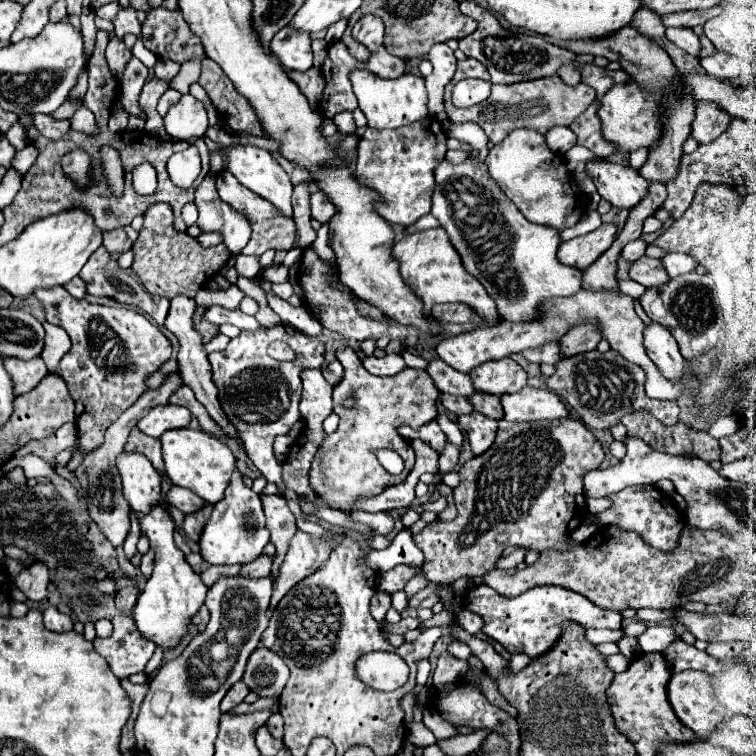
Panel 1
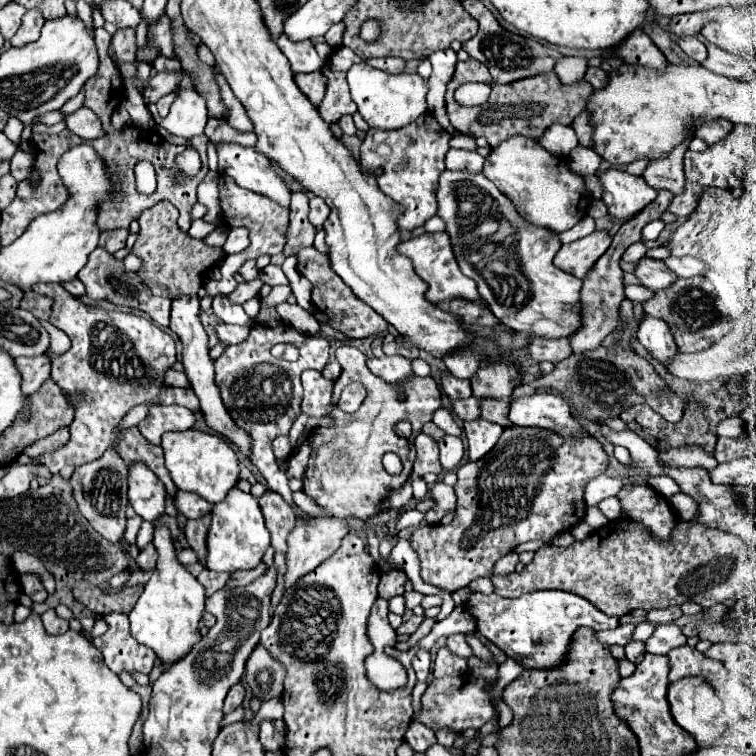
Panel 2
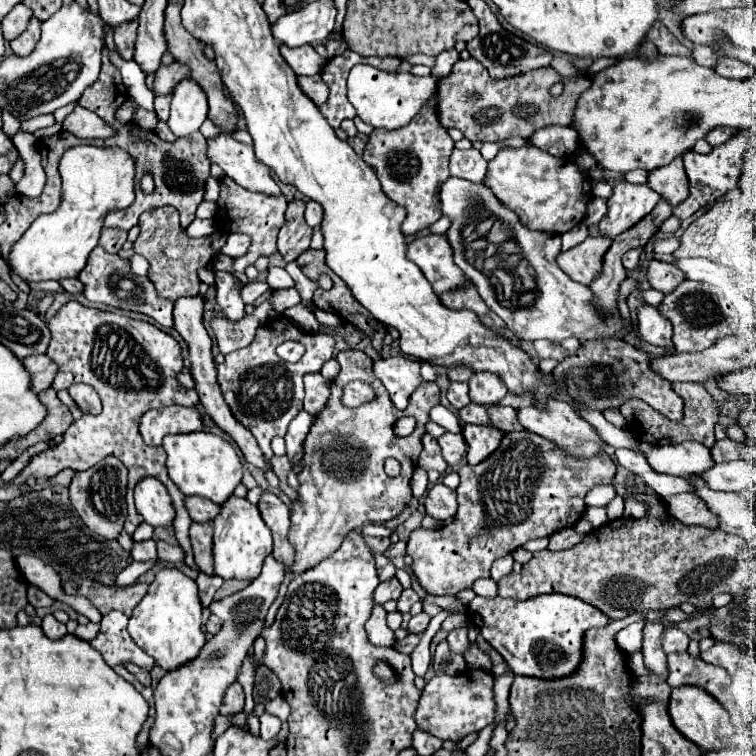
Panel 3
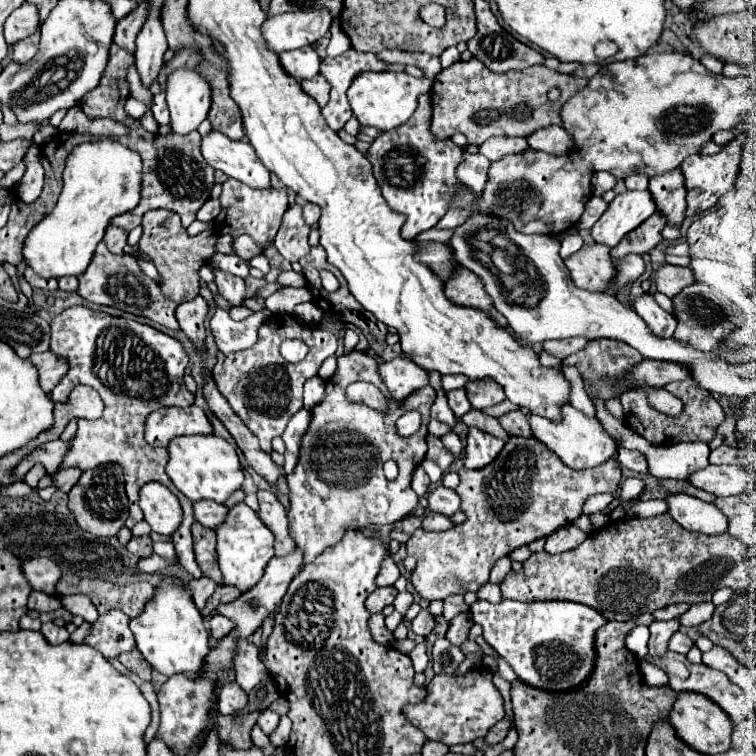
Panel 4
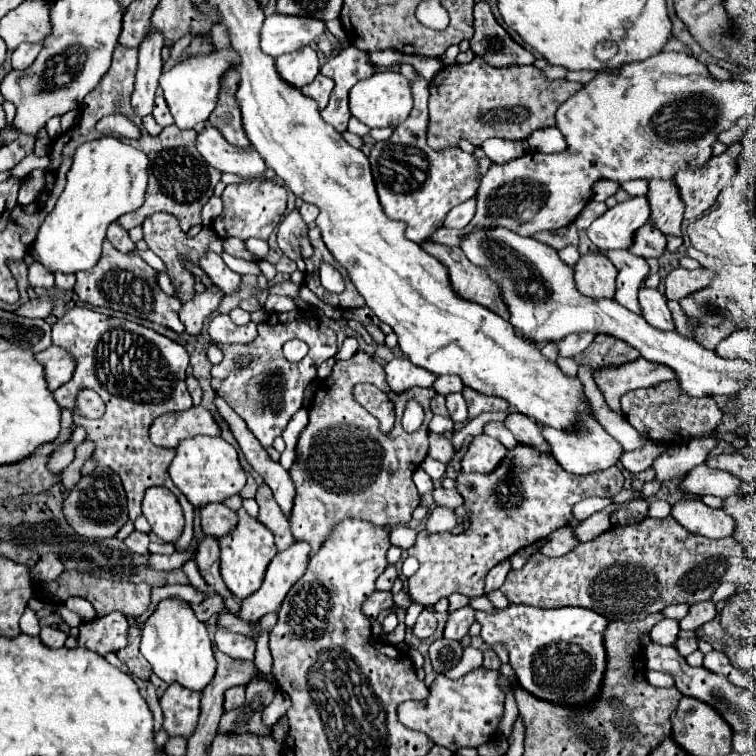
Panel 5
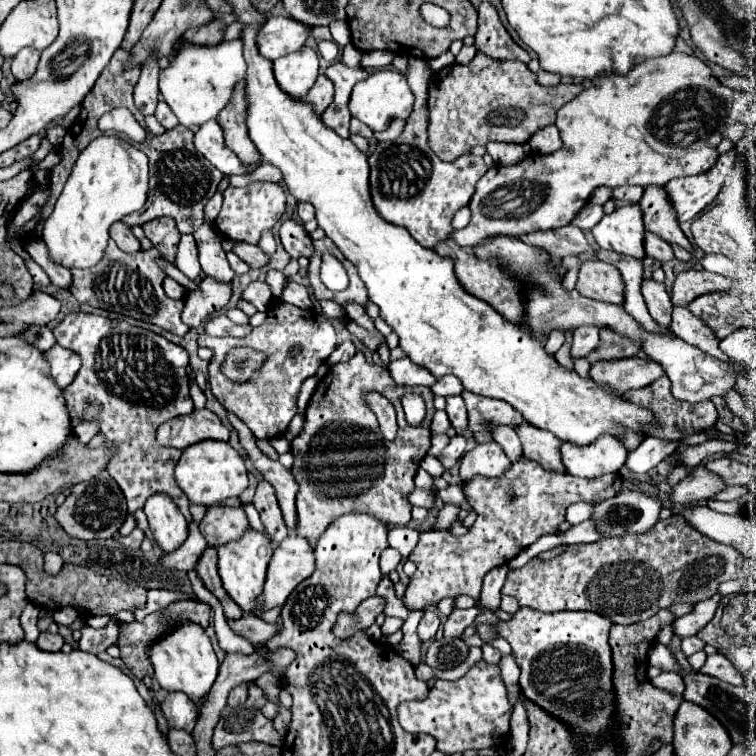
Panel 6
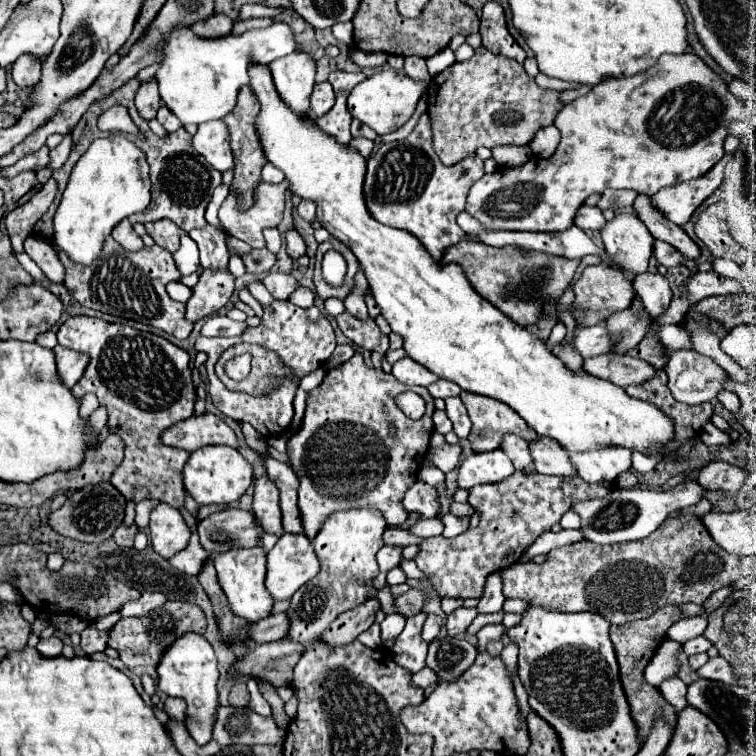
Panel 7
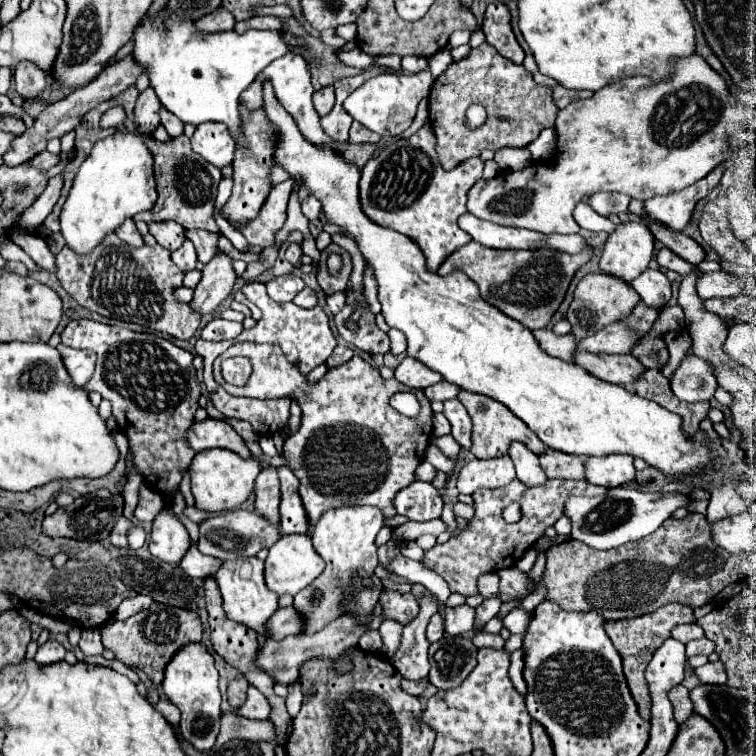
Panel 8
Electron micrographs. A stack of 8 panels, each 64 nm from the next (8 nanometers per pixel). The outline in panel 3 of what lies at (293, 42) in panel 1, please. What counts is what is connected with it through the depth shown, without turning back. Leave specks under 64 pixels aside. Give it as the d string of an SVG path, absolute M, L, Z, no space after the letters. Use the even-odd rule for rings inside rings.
M312 46L280 48L280 54L288 62L288 66L294 70L296 76L314 76L324 66L324 58Z

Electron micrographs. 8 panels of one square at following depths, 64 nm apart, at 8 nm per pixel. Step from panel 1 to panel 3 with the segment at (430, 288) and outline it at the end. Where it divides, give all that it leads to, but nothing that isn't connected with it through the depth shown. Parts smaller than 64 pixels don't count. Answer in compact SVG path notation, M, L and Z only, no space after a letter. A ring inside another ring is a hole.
M430 234L426 238L416 238L412 244L408 244L408 258L420 266L424 276L434 286L436 294L468 282L452 260L452 248L446 236Z

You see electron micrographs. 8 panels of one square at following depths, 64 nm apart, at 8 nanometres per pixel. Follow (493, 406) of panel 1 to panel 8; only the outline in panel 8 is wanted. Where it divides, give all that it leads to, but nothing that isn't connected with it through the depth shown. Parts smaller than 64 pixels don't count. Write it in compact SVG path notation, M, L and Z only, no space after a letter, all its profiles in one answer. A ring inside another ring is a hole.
M550 450L540 456L540 464L548 478L570 478L570 480L584 480L584 458L562 454L558 450Z

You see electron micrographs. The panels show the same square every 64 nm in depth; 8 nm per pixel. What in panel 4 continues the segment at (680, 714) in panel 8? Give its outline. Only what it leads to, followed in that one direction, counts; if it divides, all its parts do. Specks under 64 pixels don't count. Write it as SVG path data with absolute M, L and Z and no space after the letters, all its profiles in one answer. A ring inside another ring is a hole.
M640 660L640 668L642 668L646 684L650 684L650 686L666 686L668 684L668 676L660 668L656 668L652 664L646 664L644 660Z

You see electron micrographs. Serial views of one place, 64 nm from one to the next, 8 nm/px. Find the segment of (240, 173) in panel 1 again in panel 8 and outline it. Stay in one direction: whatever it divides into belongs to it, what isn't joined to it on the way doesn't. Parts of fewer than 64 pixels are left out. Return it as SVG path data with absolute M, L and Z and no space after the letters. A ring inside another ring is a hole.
M218 122L198 124L190 140L192 140L192 150L218 168L230 164L234 158L234 140L228 136L224 124Z

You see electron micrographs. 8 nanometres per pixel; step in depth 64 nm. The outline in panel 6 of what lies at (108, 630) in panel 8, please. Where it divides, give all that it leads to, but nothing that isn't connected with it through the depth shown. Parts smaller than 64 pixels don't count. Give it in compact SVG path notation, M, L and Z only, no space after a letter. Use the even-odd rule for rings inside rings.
M178 600L178 602L172 602L168 604L166 608L158 610L158 612L152 612L148 614L142 622L122 622L120 624L120 636L118 636L118 648L122 652L122 660L124 664L130 668L130 672L136 676L136 678L144 678L144 676L154 676L154 668L150 664L150 658L148 658L148 648L150 644L154 644L154 640L160 640L162 636L174 632L174 628L178 628L180 624L184 622L192 622L192 624L198 624L202 628L208 628L208 616L210 616L210 606L204 604L204 602L194 602L194 600Z

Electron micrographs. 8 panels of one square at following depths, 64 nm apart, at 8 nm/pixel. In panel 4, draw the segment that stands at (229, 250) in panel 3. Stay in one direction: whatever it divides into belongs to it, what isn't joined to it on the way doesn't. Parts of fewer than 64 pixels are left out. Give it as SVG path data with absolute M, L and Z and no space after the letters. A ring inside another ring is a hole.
M240 236L236 242L234 242L234 250L238 256L242 256L244 260L250 260L258 254L262 254L264 250L250 238L250 236Z

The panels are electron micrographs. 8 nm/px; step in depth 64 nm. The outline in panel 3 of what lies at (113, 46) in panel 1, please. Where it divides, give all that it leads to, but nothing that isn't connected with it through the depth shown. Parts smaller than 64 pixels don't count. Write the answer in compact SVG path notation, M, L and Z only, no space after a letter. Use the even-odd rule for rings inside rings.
M134 18L126 24L118 24L114 28L114 42L116 42L116 48L124 60L132 60L132 56L134 56L136 30L138 30L138 18Z

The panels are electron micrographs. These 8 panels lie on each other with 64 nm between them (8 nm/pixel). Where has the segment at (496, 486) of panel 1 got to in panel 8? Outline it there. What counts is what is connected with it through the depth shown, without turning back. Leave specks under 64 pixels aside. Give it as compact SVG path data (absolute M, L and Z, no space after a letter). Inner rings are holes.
M512 480L512 484L498 490L478 490L474 492L474 516L464 532L428 550L424 564L436 570L450 584L452 592L474 596L478 594L478 576L506 566L516 566L516 562L528 548L532 548L544 530L564 514L564 502L570 496L586 496L586 480L548 480L544 486L534 488L524 486L520 480ZM512 502L522 504L522 520L516 524L508 524L502 518L502 510ZM382 590L378 604L382 606L382 618L384 620L396 620L404 626L418 616L418 600L414 594L400 594Z

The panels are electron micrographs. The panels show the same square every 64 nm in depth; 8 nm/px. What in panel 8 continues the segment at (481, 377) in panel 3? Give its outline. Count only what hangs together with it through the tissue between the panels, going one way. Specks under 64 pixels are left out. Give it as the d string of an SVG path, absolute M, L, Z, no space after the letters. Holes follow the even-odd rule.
M460 390L458 400L464 404L464 408L468 410L470 418L472 418L472 454L480 460L490 460L494 456L506 456L508 448L512 442L522 442L526 448L530 448L534 454L542 454L546 452L546 444L542 444L542 440L538 440L538 436L534 436L534 432L530 432L530 428L526 428L526 424L522 424L522 420L518 420L504 404L482 396L482 394L474 394L474 392L466 392Z

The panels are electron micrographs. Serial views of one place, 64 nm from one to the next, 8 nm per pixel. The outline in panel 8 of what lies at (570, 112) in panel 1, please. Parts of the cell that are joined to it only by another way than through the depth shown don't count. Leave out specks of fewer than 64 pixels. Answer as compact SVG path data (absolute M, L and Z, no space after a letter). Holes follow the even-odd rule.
M482 44L458 62L452 62L448 70L434 80L430 90L430 124L438 138L436 152L444 170L452 170L468 158L480 156L482 150L500 150L504 146L524 148L544 128L554 128L558 108L552 100L552 90L532 80L532 74L524 66L516 66L496 52L494 46ZM472 104L482 104L488 112L484 126L470 130L464 124L464 114Z

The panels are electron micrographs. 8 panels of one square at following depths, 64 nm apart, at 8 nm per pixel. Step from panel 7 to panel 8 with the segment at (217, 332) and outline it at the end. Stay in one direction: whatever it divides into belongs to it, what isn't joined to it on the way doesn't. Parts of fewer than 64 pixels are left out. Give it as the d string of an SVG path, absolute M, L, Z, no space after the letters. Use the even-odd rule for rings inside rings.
M214 318L210 320L202 332L200 338L202 340L210 340L210 342L218 342L218 340L234 340L240 332L242 332L242 324L240 322L228 322L222 318Z

